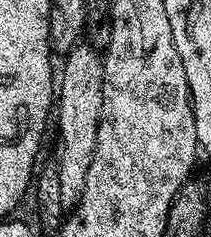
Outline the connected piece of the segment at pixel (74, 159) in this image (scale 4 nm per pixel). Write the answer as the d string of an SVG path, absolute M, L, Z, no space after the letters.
M86 42L79 43L61 61L62 81L56 84L56 120L58 116L58 153L56 159L60 172L61 197L66 206L73 206L84 194L84 182L88 182L88 166L92 166L92 154L96 150L96 134L100 126L100 114L104 102L104 70L102 56Z

